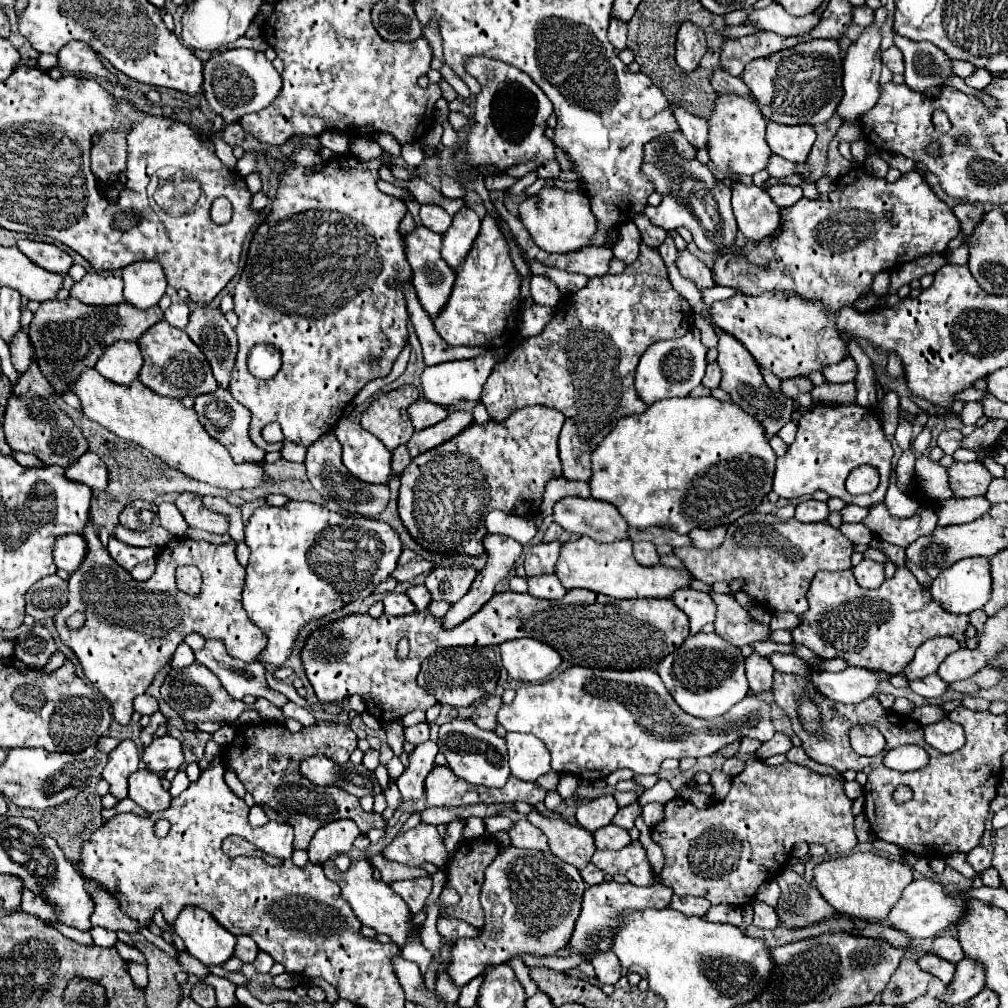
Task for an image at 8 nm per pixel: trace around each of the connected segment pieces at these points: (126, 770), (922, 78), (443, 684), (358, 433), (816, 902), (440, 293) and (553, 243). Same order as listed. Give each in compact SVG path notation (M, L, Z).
M122 740L108 754L108 764L102 772L102 778L110 784L110 792L118 800L126 798L128 776L138 770L138 764L140 764L140 754L138 754L138 746L132 740Z
M896 34L894 44L904 54L904 76L906 84L912 90L924 92L930 86L944 86L944 82L950 76L954 76L952 60L930 42L914 42L910 38L902 38Z
M444 648L428 656L418 674L418 686L430 692L442 706L466 708L482 702L496 688L500 660L492 648Z
M342 418L334 434L344 450L344 466L360 480L370 484L386 484L390 480L390 458L392 454L384 444L366 432L360 424Z
M784 870L776 882L780 884L782 890L776 908L782 926L800 928L820 922L824 918L838 916L838 912L830 910L830 904L822 900L820 892L812 884L806 884L804 878L798 876L794 870Z
M416 226L412 232L406 234L406 246L408 246L408 262L412 266L412 286L420 298L420 304L426 308L430 316L438 314L438 308L446 304L446 296L450 296L452 284L454 284L454 272L448 264L444 264L440 256L442 248L442 236L428 230L426 226Z
M542 188L538 192L538 196L530 196L520 204L520 220L524 222L524 226L528 228L528 232L532 234L534 242L552 254L566 254L566 252L576 252L584 246L590 244L590 240L596 236L598 232L598 220L590 208L590 198L582 192L564 192L560 188Z

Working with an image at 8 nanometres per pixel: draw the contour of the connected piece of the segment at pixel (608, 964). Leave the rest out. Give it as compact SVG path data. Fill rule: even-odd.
M608 952L608 954L598 954L594 956L592 960L592 966L596 970L596 980L602 984L616 984L620 980L620 960L614 952Z

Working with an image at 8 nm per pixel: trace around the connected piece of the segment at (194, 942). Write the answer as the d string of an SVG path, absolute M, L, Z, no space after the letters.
M184 906L174 920L174 932L182 938L186 952L206 966L222 964L234 954L236 936L202 908Z

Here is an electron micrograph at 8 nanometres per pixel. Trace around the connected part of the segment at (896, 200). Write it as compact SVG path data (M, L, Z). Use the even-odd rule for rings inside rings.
M856 168L838 180L838 188L834 192L816 200L800 198L798 204L782 208L776 236L760 242L746 240L740 254L720 256L712 266L712 276L716 284L734 288L742 294L758 296L768 290L790 290L808 300L822 300L830 310L838 310L840 306L852 306L860 294L866 294L880 270L894 268L926 254L942 254L948 250L948 242L956 238L958 232L958 218L932 192L918 172L906 172L894 184L888 184L884 178L876 178L864 168ZM884 212L890 212L892 220L886 220Z

